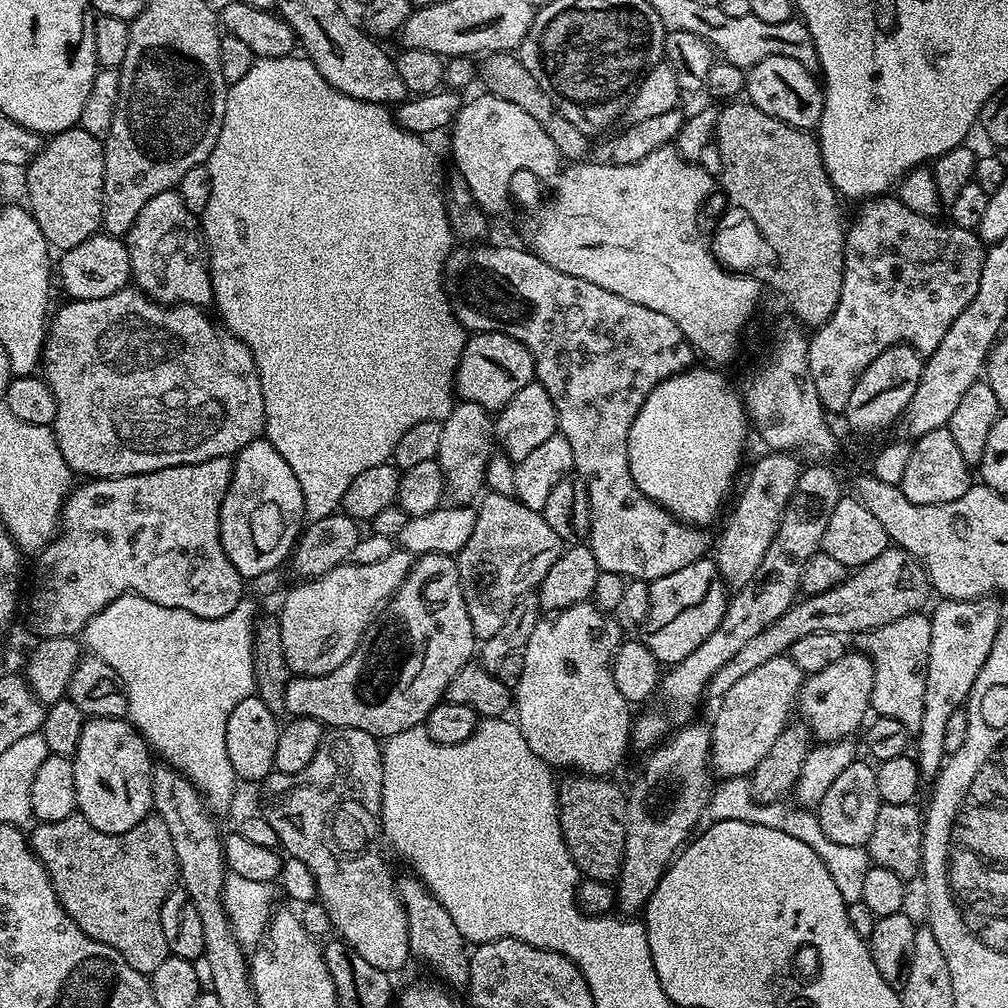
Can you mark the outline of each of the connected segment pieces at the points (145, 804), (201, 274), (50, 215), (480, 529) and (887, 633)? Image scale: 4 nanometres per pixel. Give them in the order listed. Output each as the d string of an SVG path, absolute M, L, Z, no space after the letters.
M115 716L85 719L76 752L70 759L74 770L76 806L79 815L86 817L90 826L106 834L122 834L138 826L138 822L153 811L154 760L147 740L127 719Z
M179 191L154 194L138 214L126 237L128 257L132 267L131 279L135 287L159 304L194 304L208 306L213 303L212 278L198 231L197 217L182 202Z
M79 126L57 132L49 140L52 141L49 144L47 141L26 166L26 208L49 245L53 249L63 250L78 246L78 242L84 242L101 231L104 223L104 145L101 137Z
M489 491L487 495L479 501L476 508L476 521L470 538L455 557L462 586L462 598L466 598L466 614L470 614L474 634L480 642L489 640L491 636L498 634L498 630L502 630L518 598L522 598L540 585L542 578L546 578L550 566L558 562L561 552L566 547L565 541L561 540L558 534L554 534L554 530L550 530L544 515L527 508L515 495L493 491Z
M923 611L911 612L906 618L898 618L855 637L855 647L872 661L874 670L871 711L876 716L898 718L898 722L909 730L919 728L922 722L931 625L931 619Z

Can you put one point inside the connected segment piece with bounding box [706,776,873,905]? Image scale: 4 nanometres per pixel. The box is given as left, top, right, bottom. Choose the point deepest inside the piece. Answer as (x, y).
(731, 799)

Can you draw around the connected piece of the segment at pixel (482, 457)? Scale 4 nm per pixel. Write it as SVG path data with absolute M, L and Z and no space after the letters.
M460 400L453 403L450 414L442 422L442 438L438 441L438 454L435 459L444 471L445 489L453 496L451 499L457 505L471 505L481 495L480 488L485 487L484 472L493 455L493 417L485 408L478 406L478 402Z

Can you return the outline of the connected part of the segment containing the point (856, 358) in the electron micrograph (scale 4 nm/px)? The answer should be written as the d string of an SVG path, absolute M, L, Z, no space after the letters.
M895 195L869 198L859 205L856 221L849 223L844 237L844 277L838 306L830 319L811 333L808 361L818 398L829 413L843 413L850 402L850 390L856 379L882 354L896 344L909 344L921 354L931 354L946 338L946 330L970 306L970 298L978 294L978 278L982 278L982 262L986 245L971 228L939 228L935 219L910 210Z

